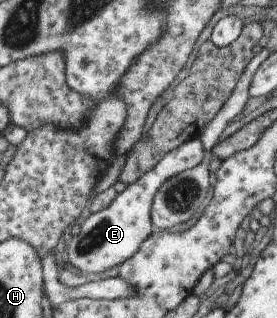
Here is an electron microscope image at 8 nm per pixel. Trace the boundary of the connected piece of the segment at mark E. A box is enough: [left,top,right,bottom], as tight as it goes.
[65,138,205,274]

